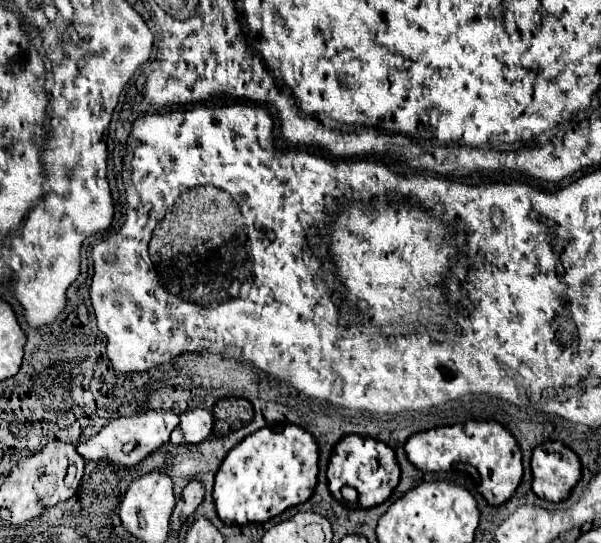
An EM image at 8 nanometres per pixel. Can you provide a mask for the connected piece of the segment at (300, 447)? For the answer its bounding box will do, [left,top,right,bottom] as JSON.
[213,424,317,526]

